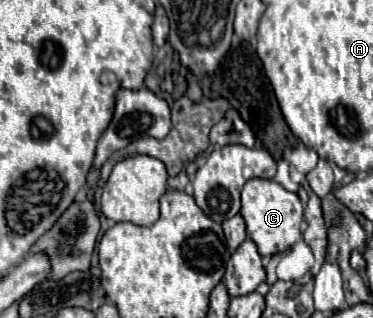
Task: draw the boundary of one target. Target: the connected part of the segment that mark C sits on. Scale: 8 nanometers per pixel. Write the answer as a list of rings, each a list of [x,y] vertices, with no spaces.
[[[248,179],[242,189],[242,209],[240,215],[246,221],[248,237],[258,245],[258,251],[262,257],[282,253],[294,243],[302,239],[300,223],[302,223],[302,203],[296,193],[286,191],[280,183],[274,179]]]

